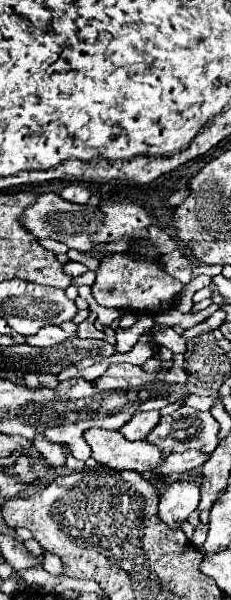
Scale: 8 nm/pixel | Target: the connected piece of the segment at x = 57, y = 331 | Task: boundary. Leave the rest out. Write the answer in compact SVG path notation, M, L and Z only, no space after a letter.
M45 326L45 328L41 328L35 336L27 336L25 342L31 344L31 346L49 348L49 346L57 346L57 344L65 342L67 336L69 336L69 334L67 334L63 328L59 328L59 326Z

